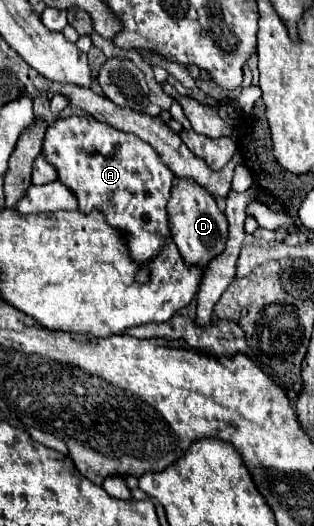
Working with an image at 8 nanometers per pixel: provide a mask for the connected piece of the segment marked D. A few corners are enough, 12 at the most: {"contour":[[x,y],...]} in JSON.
{"contour":[[190,178],[172,182],[168,222],[188,264],[224,250],[226,218]]}

